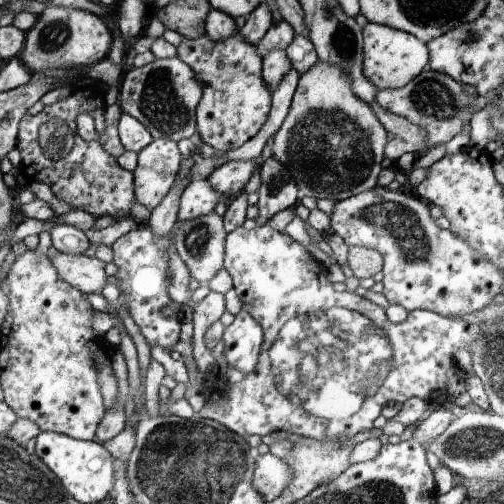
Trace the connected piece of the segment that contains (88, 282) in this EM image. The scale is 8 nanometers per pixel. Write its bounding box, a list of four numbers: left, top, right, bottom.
[49,251,108,294]

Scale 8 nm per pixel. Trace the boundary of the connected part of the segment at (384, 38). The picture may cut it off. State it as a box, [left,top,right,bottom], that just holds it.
[363,23,430,89]

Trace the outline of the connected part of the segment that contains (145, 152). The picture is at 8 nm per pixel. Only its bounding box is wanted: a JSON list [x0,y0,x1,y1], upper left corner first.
[135,140,182,210]

